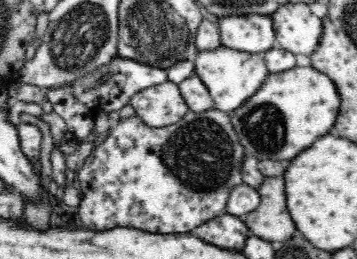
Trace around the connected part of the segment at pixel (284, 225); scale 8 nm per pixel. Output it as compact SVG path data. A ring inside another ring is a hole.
M266 176L261 189L261 203L244 221L253 235L271 243L289 241L297 233L297 227L287 209L285 180L283 177Z

